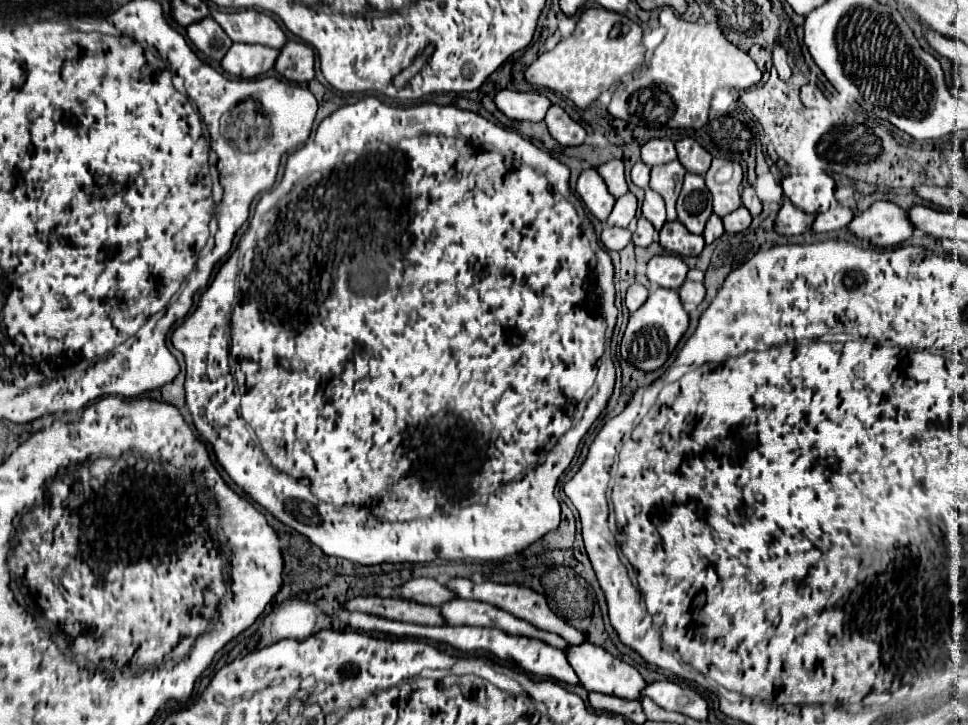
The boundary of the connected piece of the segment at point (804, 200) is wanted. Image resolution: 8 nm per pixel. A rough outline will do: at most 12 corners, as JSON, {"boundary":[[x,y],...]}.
{"boundary":[[785,176],[785,196],[803,212],[831,206],[833,180]]}

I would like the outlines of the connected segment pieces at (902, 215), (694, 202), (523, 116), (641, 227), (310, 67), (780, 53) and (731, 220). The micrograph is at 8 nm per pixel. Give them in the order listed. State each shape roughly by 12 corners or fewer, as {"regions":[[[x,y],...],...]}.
{"regions":[[[875,202],[849,230],[875,246],[897,246],[915,226],[907,210]],[[685,174],[679,222],[693,234],[713,214],[705,178]],[[501,90],[497,108],[513,120],[541,122],[551,100]],[[637,218],[633,244],[649,246],[655,238],[653,224]],[[289,42],[275,70],[297,84],[315,78],[313,48]],[[779,42],[773,46],[773,66],[781,80],[791,76],[787,50]],[[745,208],[723,218],[725,232],[737,234],[747,230],[753,220]]]}

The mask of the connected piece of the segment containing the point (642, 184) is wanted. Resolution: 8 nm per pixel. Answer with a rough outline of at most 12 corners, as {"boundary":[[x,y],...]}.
{"boundary":[[637,162],[631,180],[639,188],[649,188],[649,168]]}

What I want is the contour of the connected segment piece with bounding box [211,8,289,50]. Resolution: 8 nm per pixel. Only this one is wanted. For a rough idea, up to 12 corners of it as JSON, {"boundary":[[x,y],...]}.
{"boundary":[[259,10],[211,16],[231,40],[281,50],[289,40]]}

